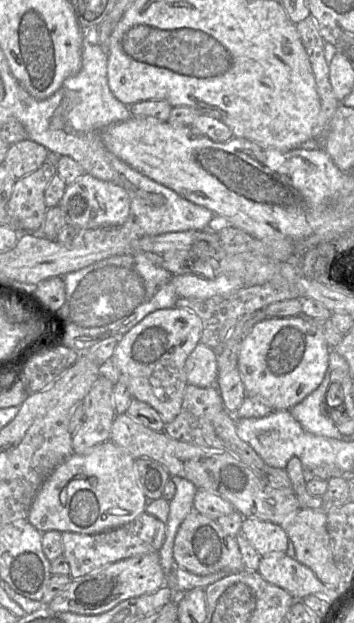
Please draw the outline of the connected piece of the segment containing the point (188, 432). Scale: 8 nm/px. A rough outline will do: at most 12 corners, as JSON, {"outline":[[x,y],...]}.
{"outline":[[188,384],[163,432],[224,451],[213,427],[224,409],[216,386]]}

